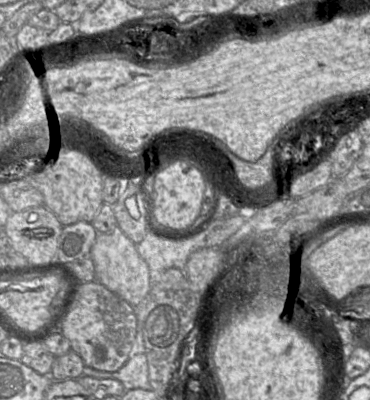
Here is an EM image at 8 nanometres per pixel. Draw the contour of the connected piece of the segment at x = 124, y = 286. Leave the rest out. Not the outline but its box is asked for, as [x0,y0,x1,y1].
[90,226,150,306]

